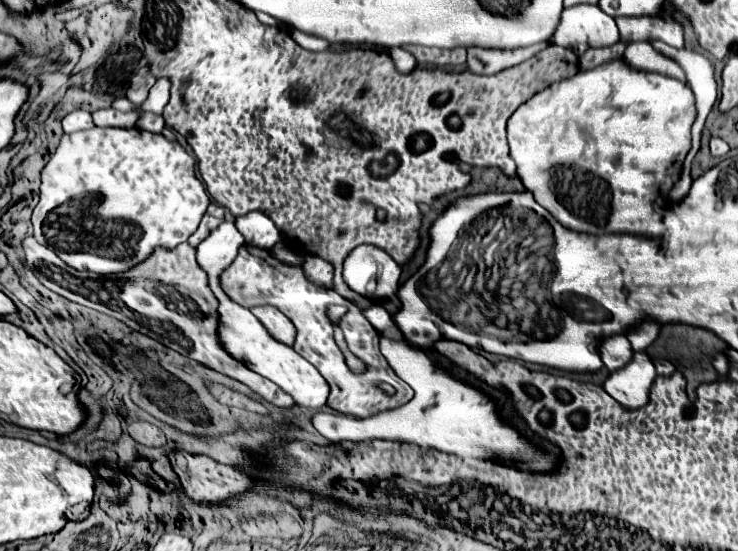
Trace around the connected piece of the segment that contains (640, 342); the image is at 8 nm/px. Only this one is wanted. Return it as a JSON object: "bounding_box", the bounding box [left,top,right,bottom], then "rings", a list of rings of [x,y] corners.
{"bounding_box":[627,321,659,351],"rings":[[[647,321],[647,323],[639,325],[639,329],[633,329],[633,331],[627,335],[627,339],[631,341],[633,351],[645,351],[645,347],[655,341],[657,333],[659,333],[659,325]]]}

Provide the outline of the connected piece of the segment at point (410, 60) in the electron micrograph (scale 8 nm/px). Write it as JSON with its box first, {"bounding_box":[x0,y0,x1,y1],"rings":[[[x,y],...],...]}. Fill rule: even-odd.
{"bounding_box":[389,47,417,73],"rings":[[[401,47],[389,49],[389,55],[391,55],[391,59],[393,59],[399,73],[411,73],[417,67],[417,59],[409,51],[405,51]]]}

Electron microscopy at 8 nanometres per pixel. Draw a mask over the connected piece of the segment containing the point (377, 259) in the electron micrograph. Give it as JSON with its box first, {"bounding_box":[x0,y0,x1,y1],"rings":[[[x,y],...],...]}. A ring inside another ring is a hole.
{"bounding_box":[343,249,401,303],"rings":[[[353,249],[343,263],[343,281],[355,293],[381,303],[399,289],[401,267],[381,249]]]}

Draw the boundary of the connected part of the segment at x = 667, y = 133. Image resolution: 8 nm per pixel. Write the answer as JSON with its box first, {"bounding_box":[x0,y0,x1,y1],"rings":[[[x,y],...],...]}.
{"bounding_box":[507,59,695,239],"rings":[[[621,59],[609,61],[605,65],[599,65],[591,71],[581,71],[571,79],[563,79],[541,93],[533,95],[527,103],[523,103],[507,121],[507,135],[509,135],[509,147],[511,147],[511,157],[517,165],[517,177],[523,181],[525,189],[533,193],[535,201],[543,205],[561,225],[567,225],[569,229],[575,229],[579,233],[633,233],[633,235],[645,235],[653,239],[661,239],[665,235],[659,209],[667,205],[667,193],[661,191],[661,183],[673,167],[673,163],[683,165],[683,159],[687,155],[687,149],[691,145],[691,121],[695,121],[695,99],[691,89],[673,77],[661,75],[661,73],[649,73],[649,71],[639,71],[629,65],[625,65]]]}

